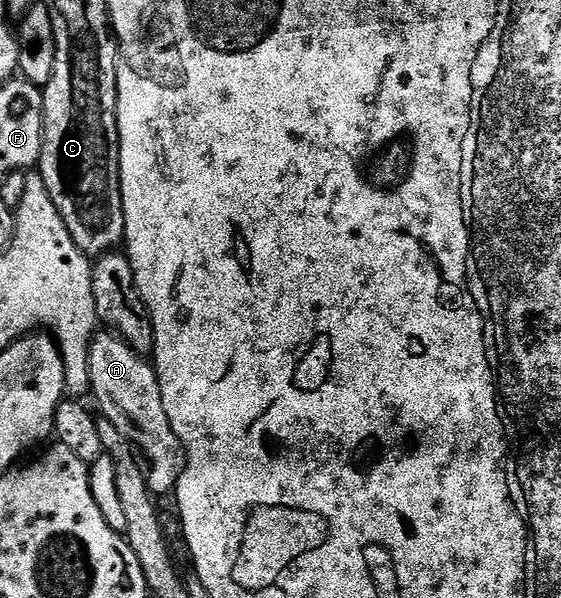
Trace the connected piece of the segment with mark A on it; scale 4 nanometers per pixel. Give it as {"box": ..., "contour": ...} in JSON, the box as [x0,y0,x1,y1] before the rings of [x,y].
{"box":[90,330,184,497],"contour":[[[108,330],[101,331],[93,336],[90,346],[90,392],[96,395],[102,416],[138,449],[139,455],[146,461],[148,485],[153,497],[171,497],[184,473],[184,449],[170,426],[170,418],[166,418],[156,369],[144,360],[147,359],[135,352],[123,338]]]}

